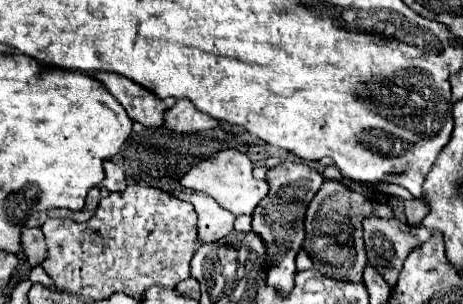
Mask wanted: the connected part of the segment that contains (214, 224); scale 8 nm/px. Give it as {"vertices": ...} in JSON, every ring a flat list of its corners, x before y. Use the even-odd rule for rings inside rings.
{"vertices":[[171,190,181,200,187,200,195,206,195,212,199,216,199,240,197,248,203,244,213,244,221,238,225,238,233,230,235,216,221,208,211,196,203,192,187,192,187,190]]}

